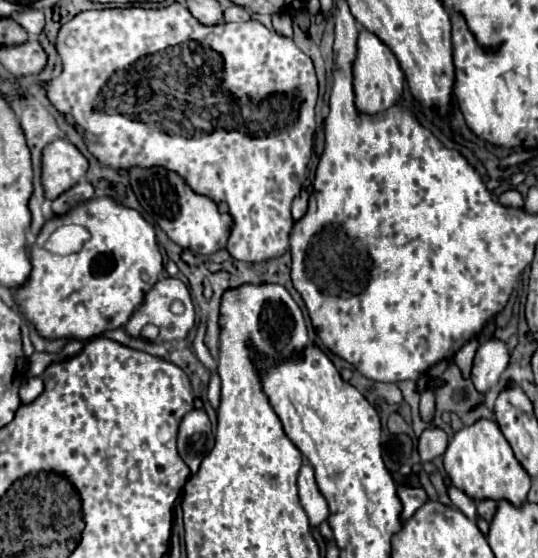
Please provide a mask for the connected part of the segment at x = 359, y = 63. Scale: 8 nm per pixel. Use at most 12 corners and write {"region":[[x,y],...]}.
{"region":[[362,29],[354,59],[358,111],[400,99],[404,73],[392,49]]}

